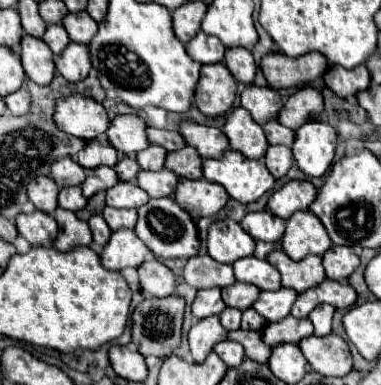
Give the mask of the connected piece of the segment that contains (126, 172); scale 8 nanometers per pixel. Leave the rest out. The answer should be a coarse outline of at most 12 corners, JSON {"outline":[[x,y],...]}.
{"outline":[[124,157],[114,171],[120,181],[134,181],[140,167],[134,157]]}

